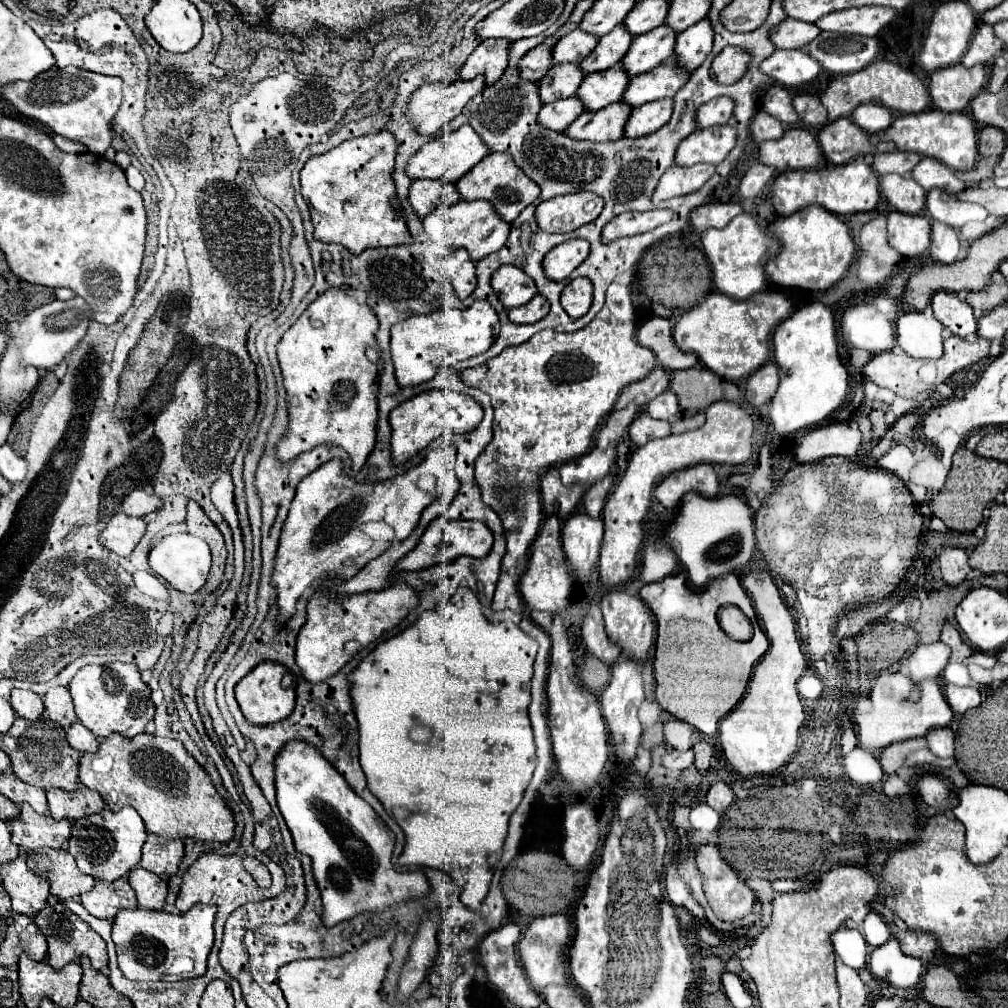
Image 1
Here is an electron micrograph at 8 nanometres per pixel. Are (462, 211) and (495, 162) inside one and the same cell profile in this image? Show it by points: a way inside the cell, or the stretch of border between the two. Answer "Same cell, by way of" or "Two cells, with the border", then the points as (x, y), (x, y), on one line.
Two cells, with the border (461, 199), (465, 199), (468, 201), (476, 199), (485, 199), (487, 200), (487, 202), (492, 202), (494, 204), (495, 210), (509, 224), (511, 224)

